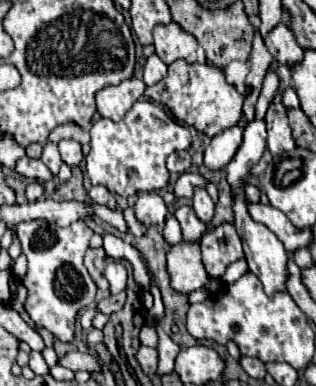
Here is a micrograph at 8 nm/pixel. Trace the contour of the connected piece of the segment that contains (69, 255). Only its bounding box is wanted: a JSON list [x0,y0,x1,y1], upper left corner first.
[17,219,97,343]

